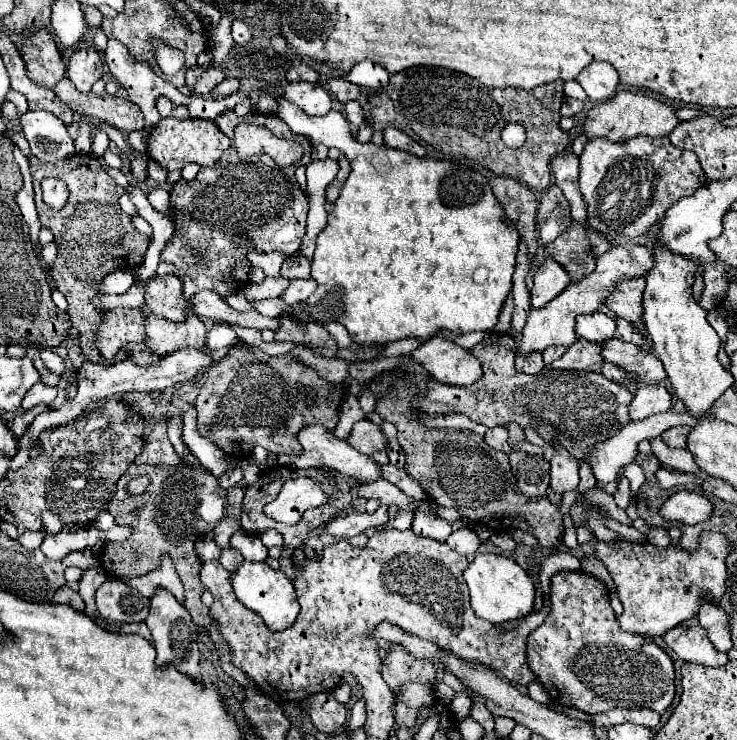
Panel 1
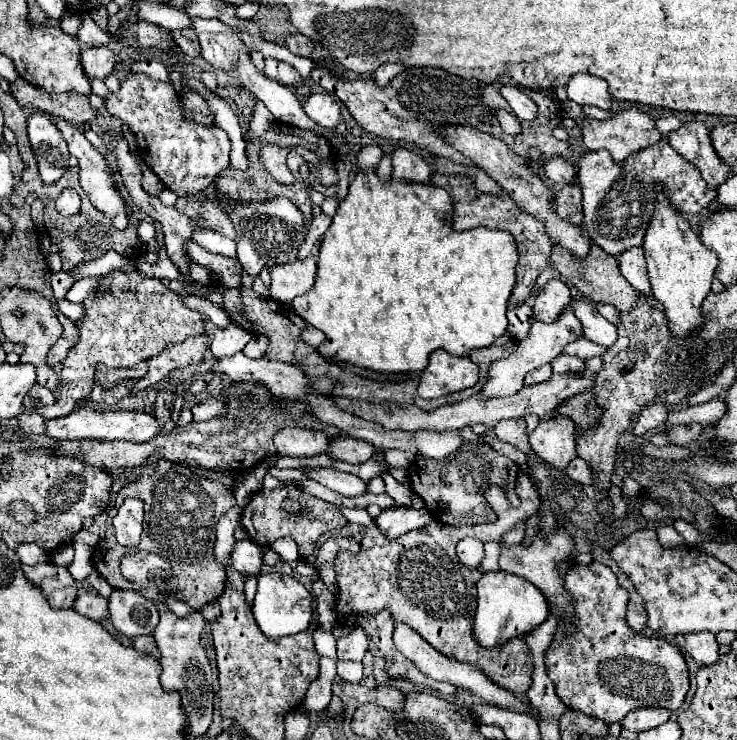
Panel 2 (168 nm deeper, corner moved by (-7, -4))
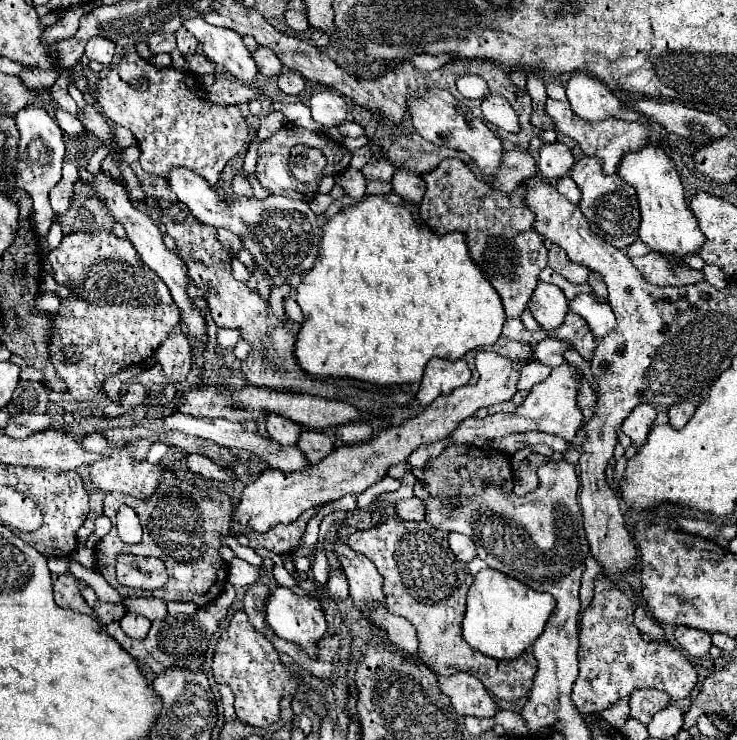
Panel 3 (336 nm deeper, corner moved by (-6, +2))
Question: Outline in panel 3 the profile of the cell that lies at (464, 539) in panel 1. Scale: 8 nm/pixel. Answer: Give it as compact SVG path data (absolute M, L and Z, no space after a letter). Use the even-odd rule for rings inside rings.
M451 532L449 534L449 546L453 550L453 554L461 560L461 562L471 562L477 556L475 550L475 542L471 536L463 536L459 532Z

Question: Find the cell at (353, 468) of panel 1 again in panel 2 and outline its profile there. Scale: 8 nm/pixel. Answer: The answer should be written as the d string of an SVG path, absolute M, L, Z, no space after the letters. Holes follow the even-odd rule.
M282 428L274 436L278 456L316 456L324 454L330 438L308 428Z

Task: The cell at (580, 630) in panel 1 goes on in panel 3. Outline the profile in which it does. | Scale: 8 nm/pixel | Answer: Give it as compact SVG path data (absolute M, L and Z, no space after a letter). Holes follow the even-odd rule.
M603 574L595 578L593 600L581 614L579 640L579 676L573 684L571 700L581 714L601 712L641 688L663 690L673 700L683 700L697 684L697 672L681 648L667 642L643 640L641 632L633 626L629 596L619 586L611 586Z

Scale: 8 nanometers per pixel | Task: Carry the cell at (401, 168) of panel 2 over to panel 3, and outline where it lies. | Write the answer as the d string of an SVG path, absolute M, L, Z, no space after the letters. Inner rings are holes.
M395 170L391 178L393 192L399 194L401 198L419 204L423 194L425 194L425 182L419 174L411 174L411 170Z

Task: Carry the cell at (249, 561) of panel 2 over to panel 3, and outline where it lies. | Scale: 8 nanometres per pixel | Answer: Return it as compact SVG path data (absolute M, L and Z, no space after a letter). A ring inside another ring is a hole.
M231 558L227 564L227 580L235 586L249 586L259 578L259 568L241 558Z

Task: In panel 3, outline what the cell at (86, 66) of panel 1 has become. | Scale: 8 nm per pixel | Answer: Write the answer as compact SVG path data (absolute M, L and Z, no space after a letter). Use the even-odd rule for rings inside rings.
M91 38L85 46L85 56L89 60L95 60L95 62L101 62L103 66L109 66L111 60L113 60L113 54L115 54L115 44L107 38Z

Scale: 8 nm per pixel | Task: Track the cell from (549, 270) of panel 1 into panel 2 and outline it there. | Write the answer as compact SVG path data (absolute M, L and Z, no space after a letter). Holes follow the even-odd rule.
M552 278L534 298L532 310L534 310L536 320L546 322L546 324L554 322L564 312L564 308L568 308L570 298L572 298L570 288L562 280Z

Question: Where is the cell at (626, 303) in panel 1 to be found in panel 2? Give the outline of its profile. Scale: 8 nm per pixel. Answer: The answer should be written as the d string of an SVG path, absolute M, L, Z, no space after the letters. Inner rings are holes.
M558 244L552 250L550 256L554 268L558 270L560 278L570 282L584 298L590 298L592 302L604 302L604 304L612 304L616 306L616 310L624 312L628 308L632 308L632 304L636 304L638 292L624 280L624 276L618 272L616 260L608 254L604 254L602 248L598 248L596 244L592 244L592 252L584 258L584 260L576 260L574 256L570 256L570 252L566 252L566 248L560 248Z

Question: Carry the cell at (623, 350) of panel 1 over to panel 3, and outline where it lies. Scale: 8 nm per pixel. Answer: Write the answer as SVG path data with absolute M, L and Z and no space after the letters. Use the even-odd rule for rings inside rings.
M545 338L545 340L541 340L533 346L535 358L539 362L551 366L551 368L561 366L565 362L565 358L563 358L565 350L569 350L569 346L563 340L557 340L557 338Z

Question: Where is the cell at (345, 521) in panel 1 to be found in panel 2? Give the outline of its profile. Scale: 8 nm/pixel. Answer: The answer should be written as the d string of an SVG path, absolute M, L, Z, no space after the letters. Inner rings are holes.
M394 506L388 510L382 510L382 514L376 518L376 526L390 538L402 536L410 530L416 530L420 526L430 524L432 514L426 508L406 508L406 506Z

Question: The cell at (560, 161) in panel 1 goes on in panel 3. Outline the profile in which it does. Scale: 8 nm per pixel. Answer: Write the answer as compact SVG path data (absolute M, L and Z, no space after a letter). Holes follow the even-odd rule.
M561 142L541 146L539 150L539 172L545 178L563 178L575 164L571 152Z

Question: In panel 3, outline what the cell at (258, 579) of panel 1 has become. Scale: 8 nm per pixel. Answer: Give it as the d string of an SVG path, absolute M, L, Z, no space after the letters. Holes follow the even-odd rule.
M277 586L265 600L265 620L267 624L273 628L273 632L289 642L297 642L309 656L315 656L317 648L315 642L319 638L323 638L323 634L327 632L327 622L325 622L325 614L321 610L321 604L317 598L313 596L299 596L295 592L291 592L285 586Z

